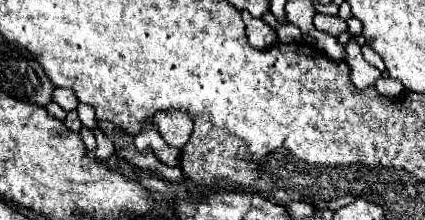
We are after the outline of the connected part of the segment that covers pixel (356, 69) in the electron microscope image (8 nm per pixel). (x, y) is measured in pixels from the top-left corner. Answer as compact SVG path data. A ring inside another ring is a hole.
M351 38L351 42L345 46L345 52L347 52L347 64L351 66L351 80L355 82L355 86L357 88L375 86L375 82L381 78L381 72L365 62L361 46L355 42L355 38Z

